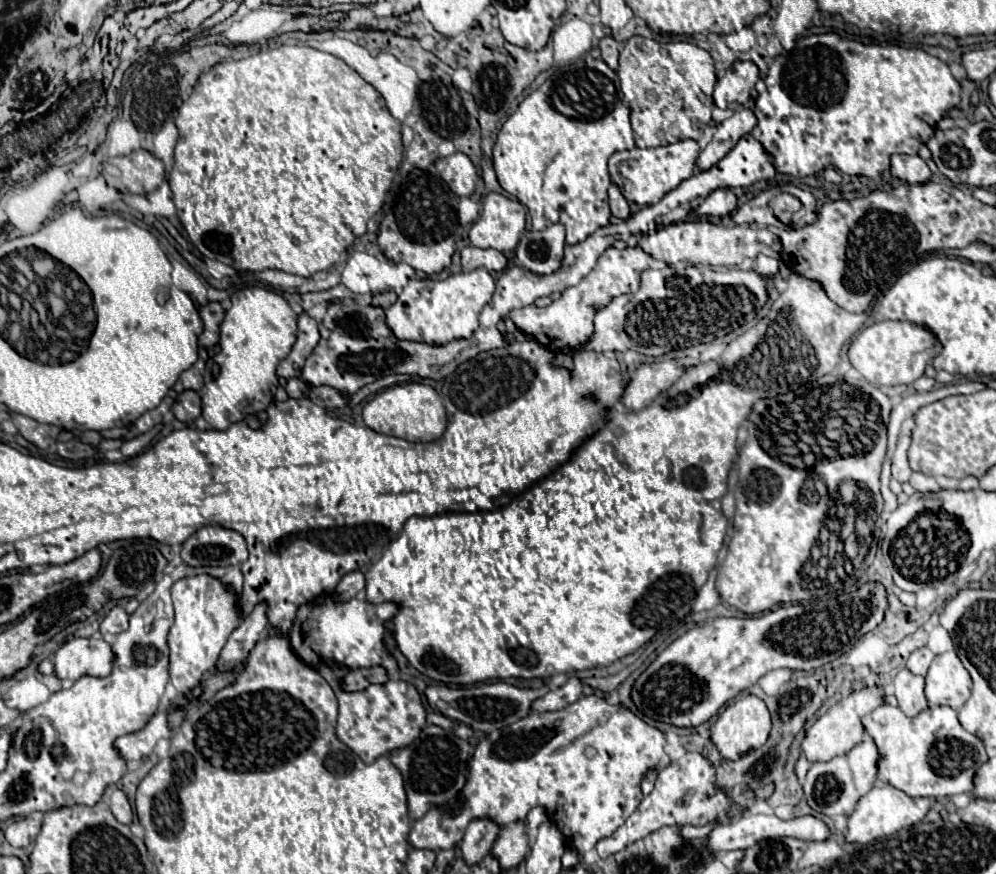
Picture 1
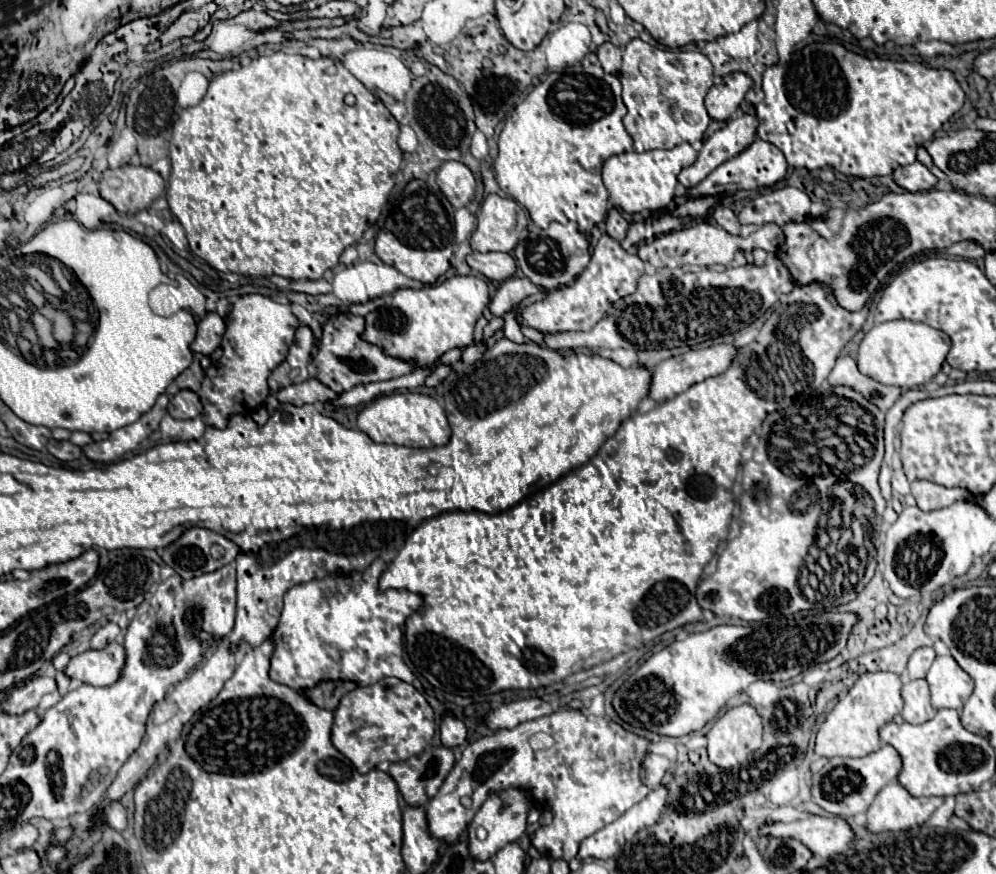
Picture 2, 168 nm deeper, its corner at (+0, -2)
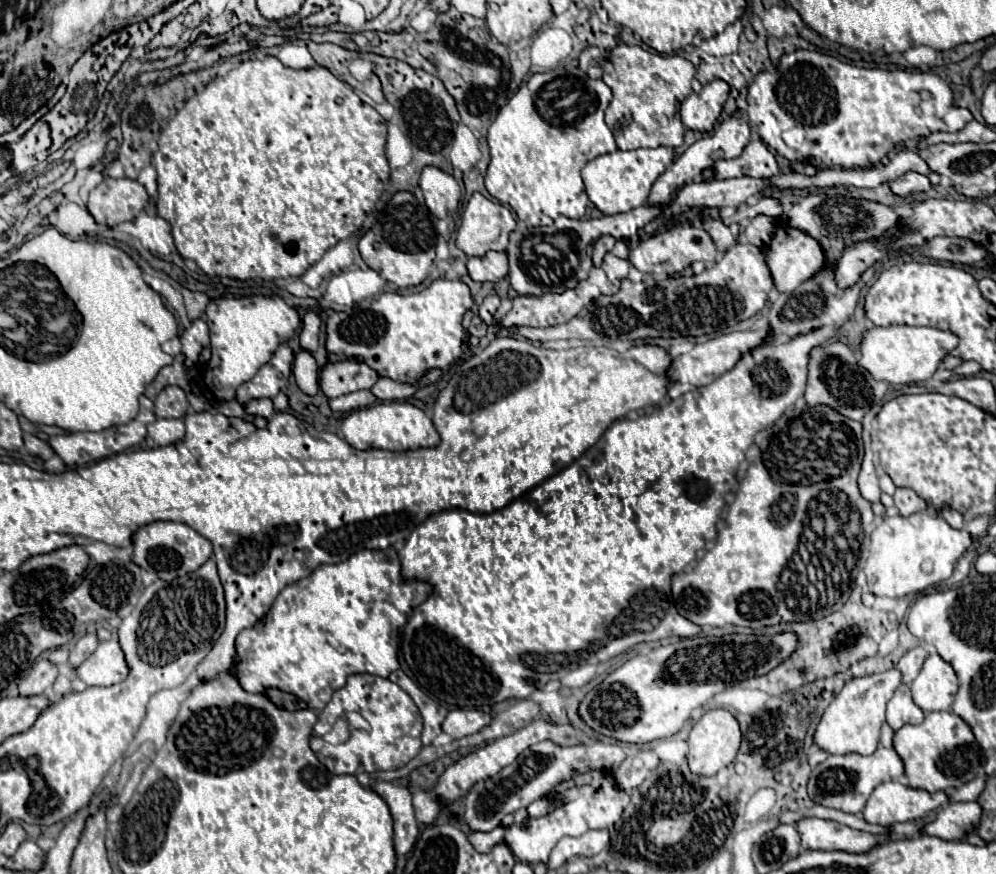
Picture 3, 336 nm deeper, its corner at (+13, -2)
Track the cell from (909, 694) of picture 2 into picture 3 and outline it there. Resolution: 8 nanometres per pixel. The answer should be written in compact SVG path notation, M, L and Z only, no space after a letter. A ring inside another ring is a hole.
M899 685L891 701L887 703L887 723L891 725L893 731L897 731L897 727L903 727L907 723L917 725L921 721L923 721L923 711L913 703L909 687Z

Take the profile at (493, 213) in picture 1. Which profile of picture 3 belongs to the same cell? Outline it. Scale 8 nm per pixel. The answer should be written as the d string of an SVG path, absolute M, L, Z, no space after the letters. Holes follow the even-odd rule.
M473 193L463 217L461 217L461 227L457 233L457 241L455 245L467 255L467 257L475 257L475 255L485 255L487 251L505 251L509 243L509 235L516 229L516 219L513 213L495 201L489 201L487 197L483 197L481 193Z

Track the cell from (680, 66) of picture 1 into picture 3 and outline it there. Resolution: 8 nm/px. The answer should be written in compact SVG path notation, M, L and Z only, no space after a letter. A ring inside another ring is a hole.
M619 43L603 67L603 81L613 91L613 101L605 111L605 123L611 129L621 151L639 147L679 147L685 127L679 119L679 105L691 95L695 67L679 55L649 53L641 47Z

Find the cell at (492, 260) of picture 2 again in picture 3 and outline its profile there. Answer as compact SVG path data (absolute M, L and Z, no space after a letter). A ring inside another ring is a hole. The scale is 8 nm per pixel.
M489 251L483 257L471 257L467 263L467 269L469 269L469 275L473 281L497 283L503 277L507 277L507 273L509 273L507 253Z

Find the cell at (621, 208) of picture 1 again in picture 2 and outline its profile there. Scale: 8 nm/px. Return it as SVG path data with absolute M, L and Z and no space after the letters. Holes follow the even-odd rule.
M612 207L606 217L606 233L612 239L622 241L626 237L626 231L628 231L628 221L622 217L622 213L616 207Z

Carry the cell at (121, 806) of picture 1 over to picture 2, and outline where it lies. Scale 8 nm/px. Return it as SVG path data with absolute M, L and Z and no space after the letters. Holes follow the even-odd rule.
M114 801L108 809L108 815L106 815L106 823L116 829L116 831L124 831L126 829L126 811L124 807L120 805L120 801Z

